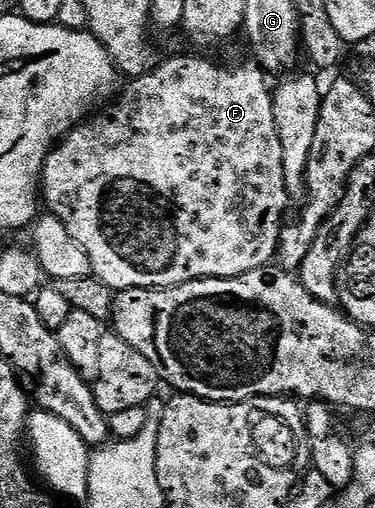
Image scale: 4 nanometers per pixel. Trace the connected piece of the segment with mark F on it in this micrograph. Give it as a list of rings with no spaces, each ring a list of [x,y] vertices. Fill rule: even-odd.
[[[173,58],[170,62],[154,65],[141,78],[134,78],[128,84],[125,95],[114,106],[106,108],[102,114],[94,113],[88,120],[74,125],[65,137],[49,151],[45,170],[41,174],[40,185],[48,213],[60,220],[83,244],[83,252],[93,265],[93,274],[114,292],[131,290],[134,286],[156,288],[178,286],[193,278],[238,278],[252,270],[268,266],[278,257],[281,227],[285,208],[289,204],[289,190],[283,168],[283,145],[280,132],[276,128],[273,111],[271,86],[265,83],[266,71],[256,64],[250,66],[216,66],[205,58]]]

